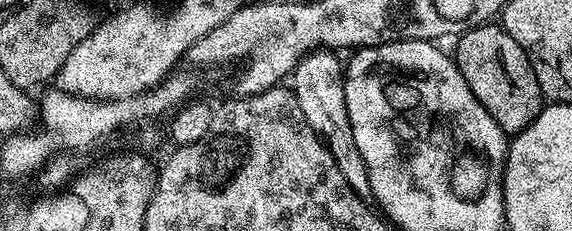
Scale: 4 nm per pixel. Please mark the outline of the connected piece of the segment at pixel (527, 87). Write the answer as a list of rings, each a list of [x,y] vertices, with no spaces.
[[[495,22],[470,28],[455,43],[454,58],[462,77],[466,77],[466,85],[470,85],[470,93],[478,97],[482,109],[494,117],[505,136],[514,137],[531,125],[546,100],[540,93],[538,77],[534,77],[534,69],[522,45],[518,45],[518,41]]]

